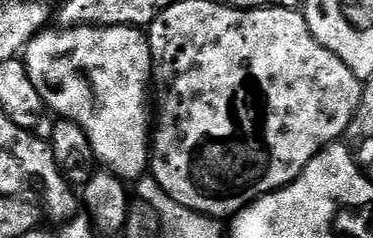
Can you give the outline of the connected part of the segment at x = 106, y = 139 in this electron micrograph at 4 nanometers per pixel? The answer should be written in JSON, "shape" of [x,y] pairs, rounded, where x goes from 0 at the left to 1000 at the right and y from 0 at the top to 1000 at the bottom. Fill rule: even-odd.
{"shape":[[[204,105],[198,113],[139,113],[118,118],[94,143],[80,172],[70,176],[56,223],[62,286],[72,298],[72,324],[94,353],[94,370],[110,382],[115,437],[129,462],[139,458],[161,496],[188,500],[223,542],[233,571],[252,672],[268,676],[273,706],[290,727],[308,727],[330,748],[332,765],[354,769],[370,752],[381,727],[391,731],[399,710],[399,613],[408,563],[399,555],[399,475],[394,492],[394,408],[399,424],[399,361],[405,336],[405,202],[394,176],[386,126],[359,105]]]}

